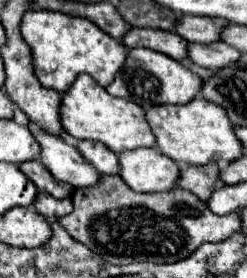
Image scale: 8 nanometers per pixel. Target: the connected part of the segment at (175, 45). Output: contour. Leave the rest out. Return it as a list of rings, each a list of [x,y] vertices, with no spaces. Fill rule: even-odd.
[[[132,28],[124,40],[124,46],[128,48],[136,48],[136,46],[144,46],[156,52],[162,52],[178,62],[188,58],[188,42],[178,36],[176,32],[166,32],[166,30],[152,30],[152,28]]]

